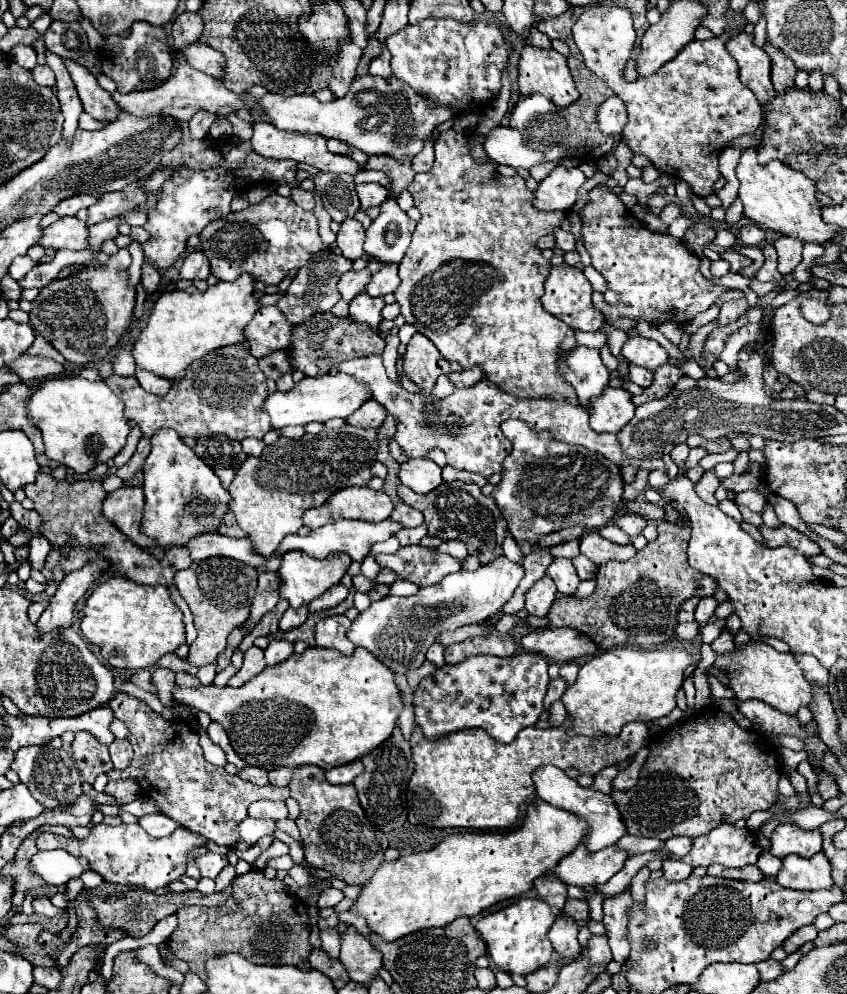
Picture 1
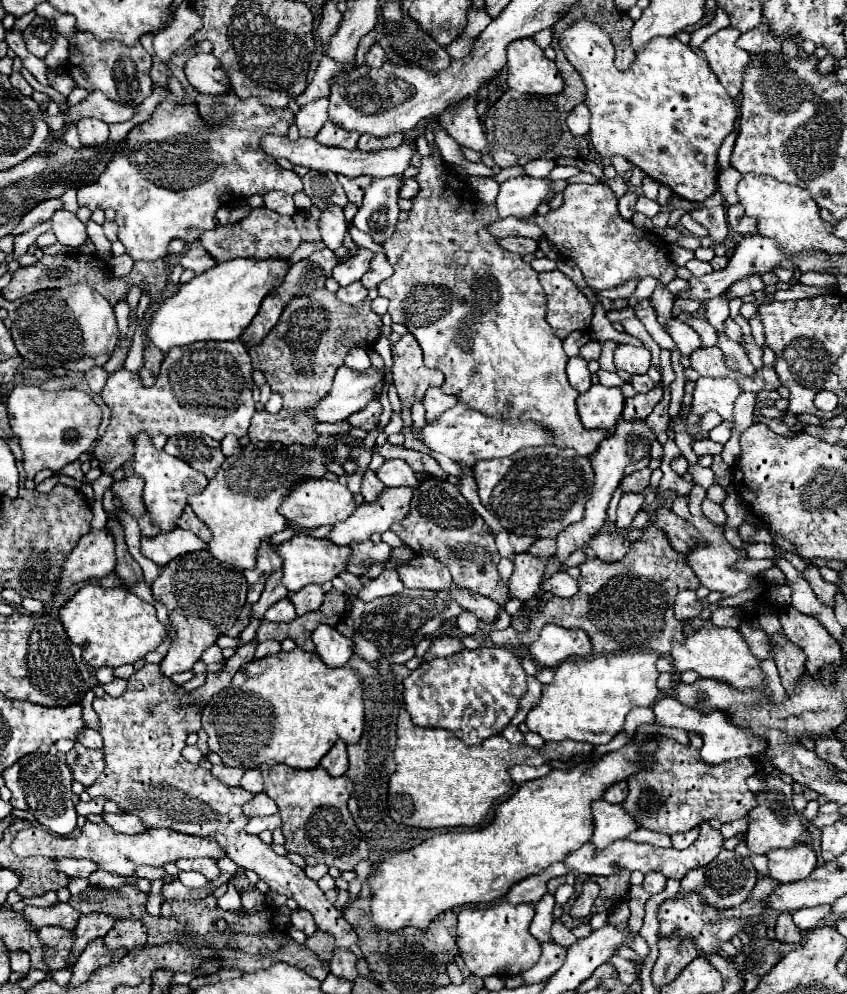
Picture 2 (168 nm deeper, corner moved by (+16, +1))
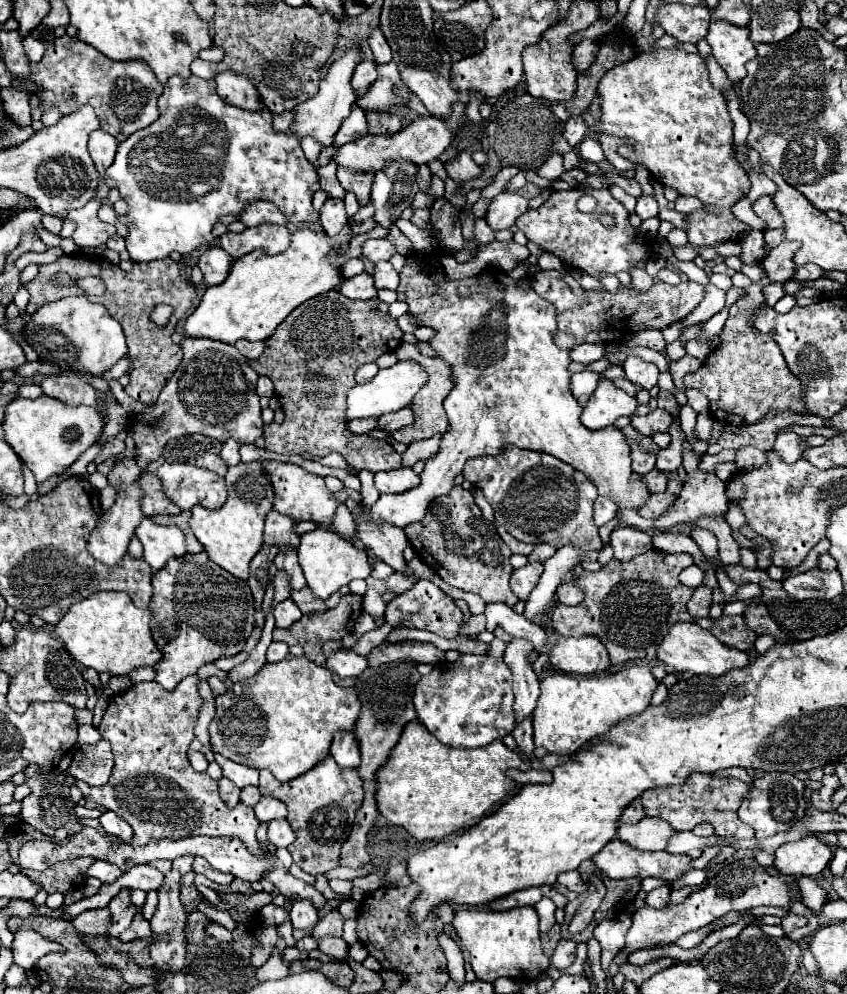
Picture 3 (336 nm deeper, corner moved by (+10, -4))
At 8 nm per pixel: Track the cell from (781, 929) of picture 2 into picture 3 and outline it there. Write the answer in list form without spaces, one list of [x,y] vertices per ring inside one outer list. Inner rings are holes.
[[[788,913],[786,917],[782,917],[782,929],[784,929],[784,933],[786,935],[790,935],[794,929],[798,929],[798,927],[804,927],[808,921],[806,921],[806,917],[800,917],[800,915],[796,915],[796,913]]]

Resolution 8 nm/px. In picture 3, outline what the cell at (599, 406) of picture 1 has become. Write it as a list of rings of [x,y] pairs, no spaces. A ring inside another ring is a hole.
[[[602,377],[580,419],[584,427],[596,431],[612,425],[618,417],[632,417],[636,407],[636,397],[630,397],[626,391],[614,387],[610,379]]]

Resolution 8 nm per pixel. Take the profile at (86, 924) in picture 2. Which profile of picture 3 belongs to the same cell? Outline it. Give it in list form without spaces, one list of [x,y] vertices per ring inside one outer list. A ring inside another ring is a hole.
[[[122,889],[110,903],[108,903],[108,909],[110,909],[110,927],[108,927],[108,935],[114,935],[118,937],[124,929],[130,927],[130,921],[134,917],[134,905],[130,905],[130,893],[128,889]]]

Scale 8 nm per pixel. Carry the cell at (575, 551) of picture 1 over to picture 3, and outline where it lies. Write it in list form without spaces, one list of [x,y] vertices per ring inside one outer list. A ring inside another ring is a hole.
[[[542,543],[542,545],[536,545],[536,547],[534,547],[534,551],[528,555],[528,561],[538,561],[538,563],[544,563],[544,561],[548,561],[554,553],[556,553],[556,549],[554,549],[552,545]]]

